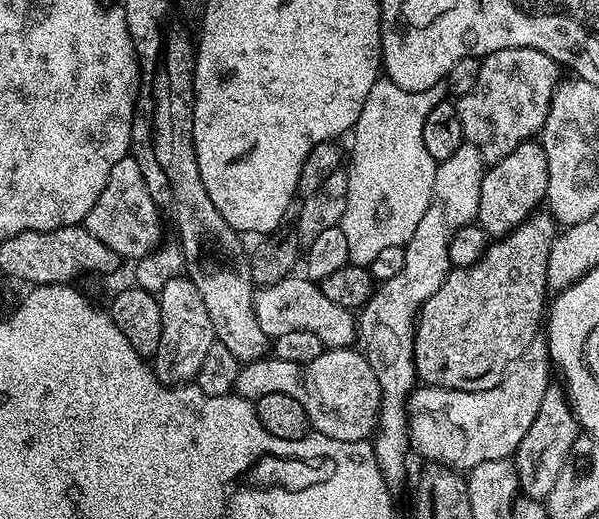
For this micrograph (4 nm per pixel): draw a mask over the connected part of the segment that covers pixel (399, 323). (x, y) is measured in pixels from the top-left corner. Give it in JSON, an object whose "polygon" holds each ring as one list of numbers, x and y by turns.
{"polygon":[[464,144,449,155,449,159,438,162,435,167,433,179,433,195,421,223,417,223,417,231,403,246,403,262,401,271,393,275,393,279,382,282,372,292,368,301,363,304,357,313,357,341,361,346,361,352,366,357,377,383,380,384,382,397,380,399,378,424,373,432,373,444,375,446,375,458,377,467,381,467,381,475,388,485,398,487,407,477,407,453,412,448,410,441,410,427,407,426,407,398,417,385,415,375,415,356,413,355,413,343,415,342,415,318,419,315,419,309,441,287,441,283,447,278,453,266,449,259,449,243,451,237,466,225,472,224,478,218,479,204,481,203,481,179,485,172,485,162,481,151,477,151,475,145]]}

